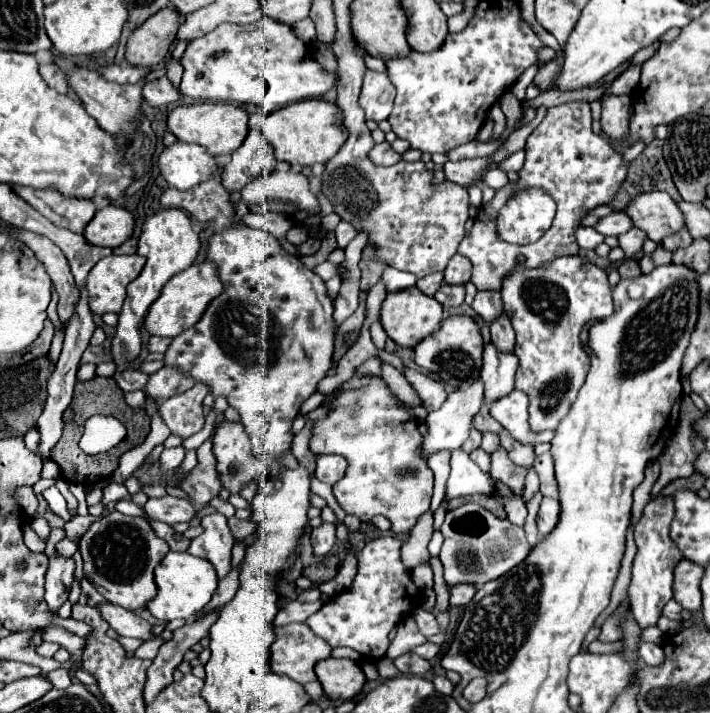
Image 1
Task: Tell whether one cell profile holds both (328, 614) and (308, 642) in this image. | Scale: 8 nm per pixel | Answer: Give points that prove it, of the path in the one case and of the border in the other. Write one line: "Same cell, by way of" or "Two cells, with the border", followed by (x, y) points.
Two cells, with the border (305, 622), (317, 637), (327, 641), (332, 648)

